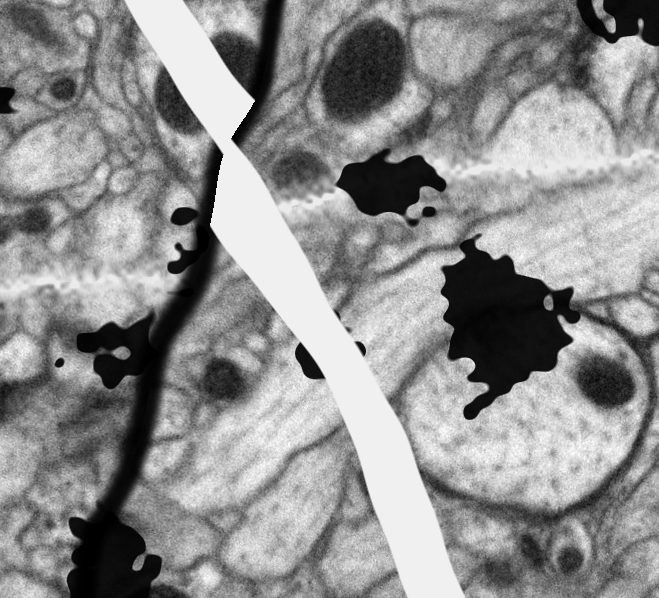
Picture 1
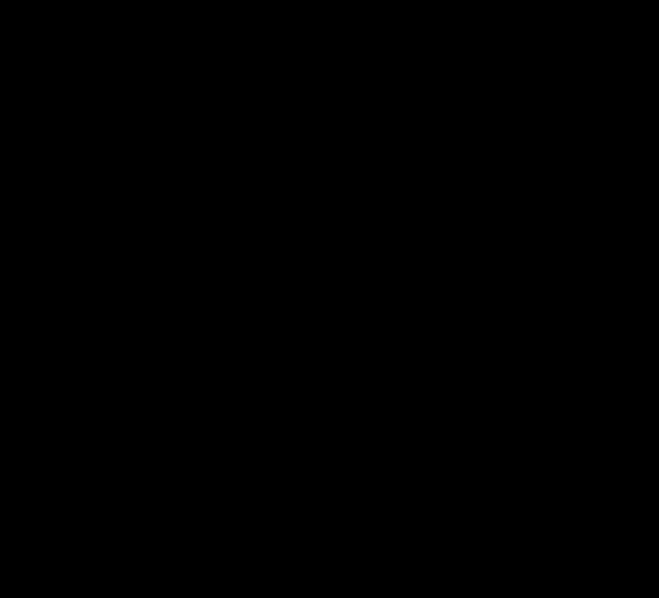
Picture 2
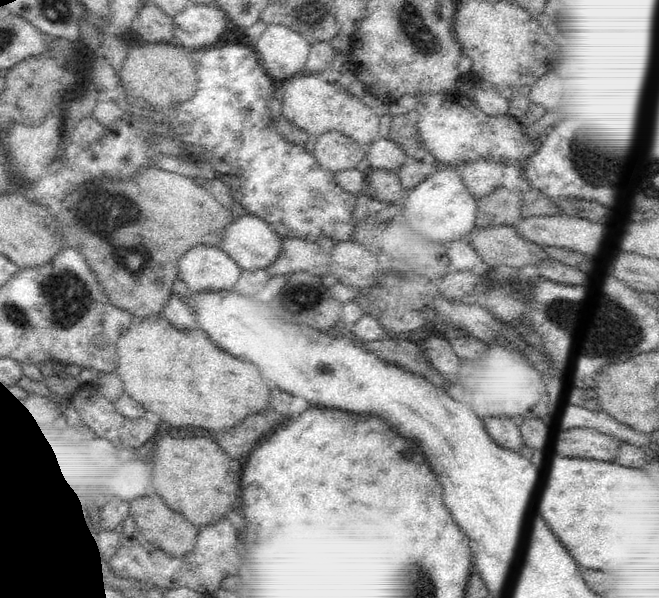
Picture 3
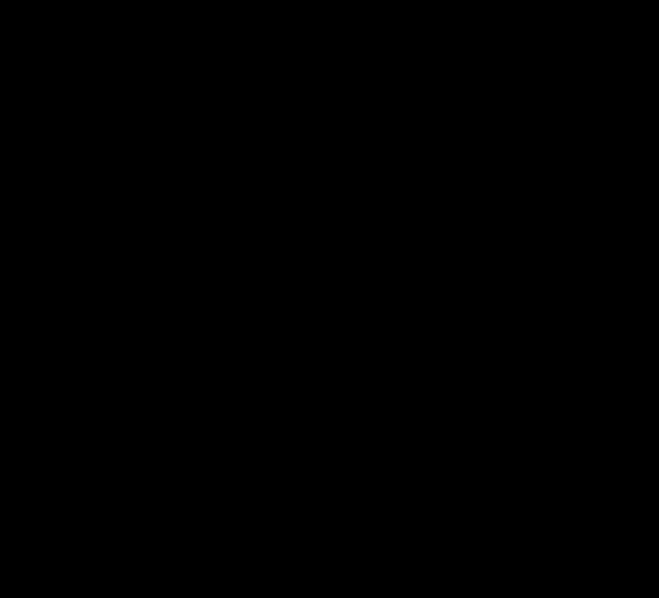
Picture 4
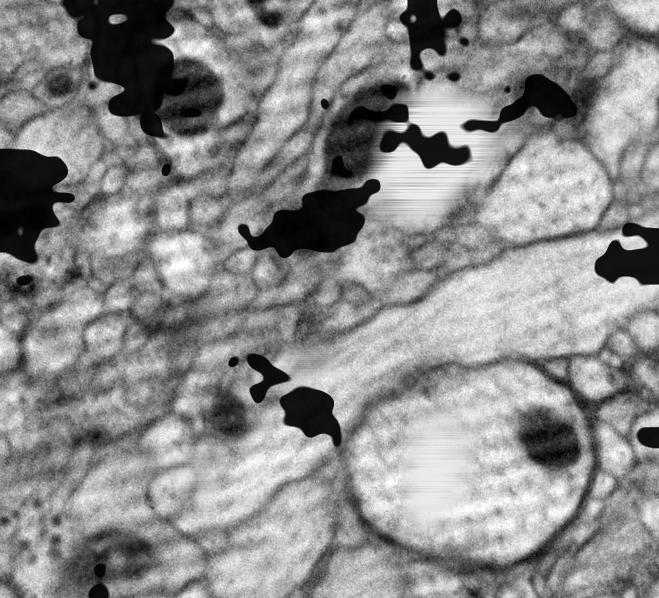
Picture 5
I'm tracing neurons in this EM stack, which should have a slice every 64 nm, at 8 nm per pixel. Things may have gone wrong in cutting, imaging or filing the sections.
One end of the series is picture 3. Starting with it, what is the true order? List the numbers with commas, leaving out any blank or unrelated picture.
3, 5, 1

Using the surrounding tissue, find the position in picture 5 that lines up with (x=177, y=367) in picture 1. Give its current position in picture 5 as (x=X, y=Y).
(x=190, y=397)

